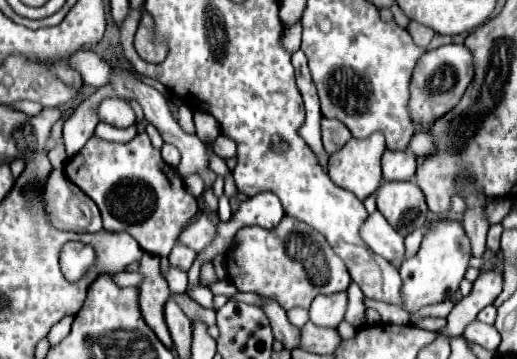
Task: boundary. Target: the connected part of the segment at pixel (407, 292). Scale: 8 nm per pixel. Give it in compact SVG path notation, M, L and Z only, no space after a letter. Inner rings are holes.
M436 220L436 224L430 230L426 230L418 254L414 258L404 260L404 264L400 266L400 276L404 282L404 310L414 314L422 306L438 304L450 298L458 290L460 280L464 278L470 258L472 248L462 224L458 220Z

